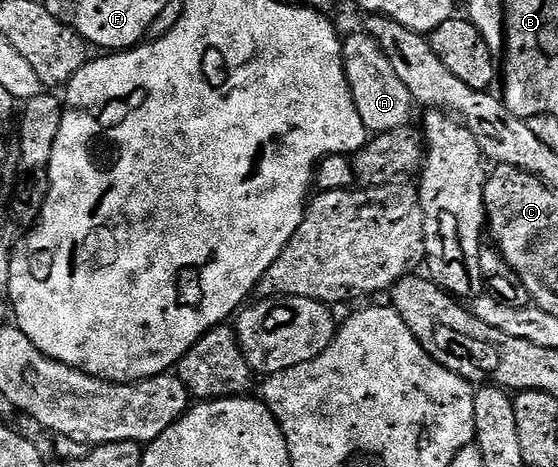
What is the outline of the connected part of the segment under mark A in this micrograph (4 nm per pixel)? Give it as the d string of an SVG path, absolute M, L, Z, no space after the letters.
M357 29L354 35L344 36L341 56L349 92L355 101L355 109L359 109L359 117L363 117L365 128L371 133L380 133L406 126L410 122L409 114L415 111L413 98L407 93L407 85L399 81L391 61L387 61L377 42L364 30Z

